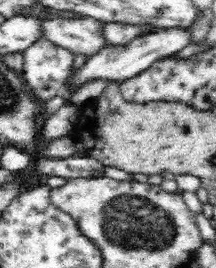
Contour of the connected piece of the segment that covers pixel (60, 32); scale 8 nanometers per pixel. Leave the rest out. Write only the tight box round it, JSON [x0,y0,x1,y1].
[40,16,107,57]

